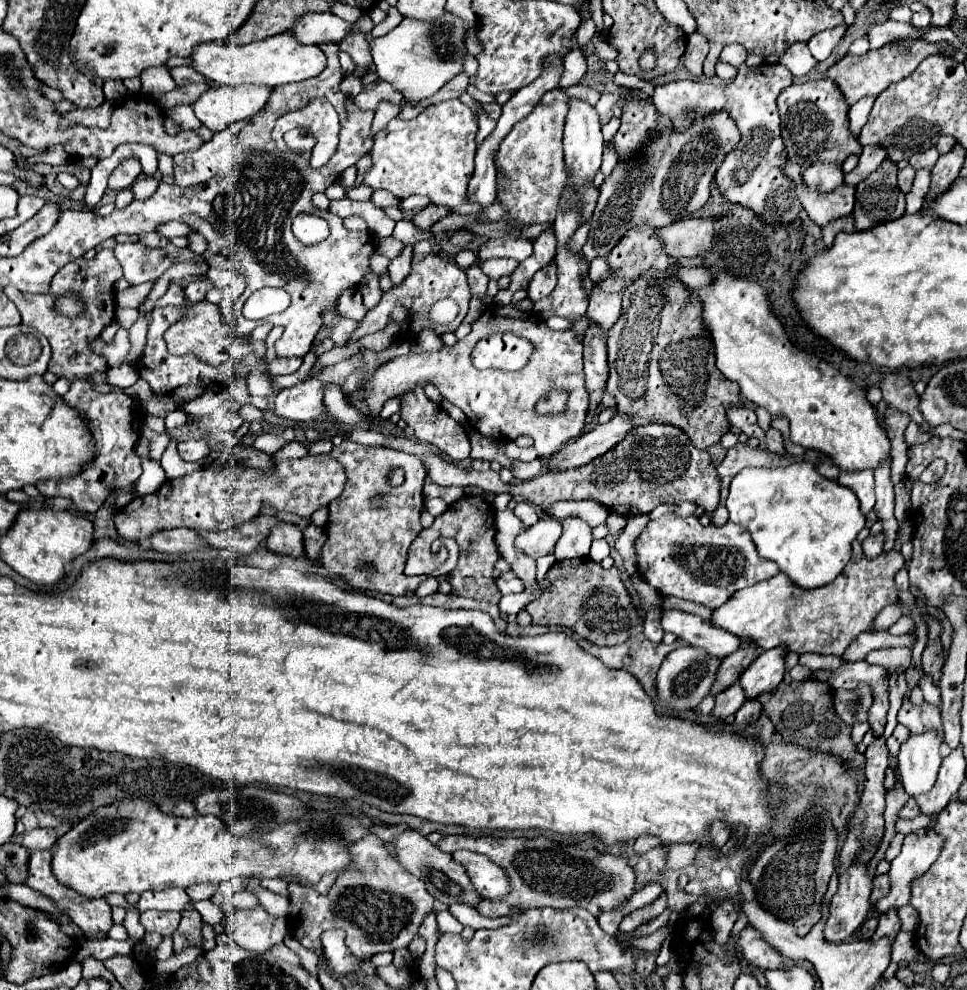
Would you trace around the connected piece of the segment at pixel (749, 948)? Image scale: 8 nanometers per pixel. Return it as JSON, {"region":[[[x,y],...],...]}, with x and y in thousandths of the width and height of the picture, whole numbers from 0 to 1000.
{"region":[[[772,934],[766,940],[764,955],[766,955],[768,967],[787,979],[810,979],[812,977],[812,967],[804,959],[799,959],[799,955],[795,955],[787,946],[787,942],[783,942],[777,934]]]}

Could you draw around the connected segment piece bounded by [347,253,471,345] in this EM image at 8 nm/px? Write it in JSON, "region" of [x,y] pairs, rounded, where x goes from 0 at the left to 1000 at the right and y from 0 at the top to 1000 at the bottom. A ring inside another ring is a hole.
{"region":[[[446,256],[440,262],[433,262],[433,264],[427,262],[425,264],[425,276],[419,280],[419,284],[413,286],[413,288],[406,288],[402,294],[396,296],[394,304],[386,312],[382,312],[380,318],[369,326],[369,332],[365,334],[359,348],[373,344],[373,340],[377,340],[382,336],[388,336],[390,332],[398,332],[402,328],[402,324],[408,324],[413,328],[413,334],[417,338],[421,338],[421,342],[427,342],[431,338],[431,336],[427,336],[427,332],[440,332],[440,330],[448,332],[452,338],[468,336],[468,334],[473,334],[473,330],[479,326],[479,322],[483,318],[485,302],[487,302],[487,296],[485,296],[483,280],[481,280],[481,274],[477,270],[473,270],[473,266],[462,264],[456,258],[446,258]],[[458,300],[466,300],[466,302],[473,304],[475,318],[466,328],[446,328],[444,322],[442,322],[444,310]]]}

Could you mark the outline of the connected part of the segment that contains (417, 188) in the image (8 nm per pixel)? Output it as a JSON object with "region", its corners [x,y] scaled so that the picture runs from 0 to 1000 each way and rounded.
{"region":[[[464,100],[450,106],[444,106],[425,122],[413,118],[404,120],[396,132],[386,138],[384,171],[377,175],[375,183],[384,191],[400,191],[411,201],[425,197],[442,197],[446,205],[462,209],[473,217],[489,217],[495,227],[508,225],[499,221],[497,207],[485,203],[483,187],[489,177],[489,159],[491,159],[491,134],[493,122],[483,106],[477,100]]]}

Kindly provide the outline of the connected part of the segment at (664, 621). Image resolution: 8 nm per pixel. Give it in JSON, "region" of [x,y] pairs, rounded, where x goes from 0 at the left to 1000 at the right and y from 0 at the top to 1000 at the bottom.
{"region":[[[684,617],[684,633],[690,639],[700,641],[702,645],[710,647],[717,654],[729,656],[737,664],[752,664],[764,656],[766,647],[762,641],[744,635],[735,627],[729,627],[721,621],[706,619],[706,617]]]}

